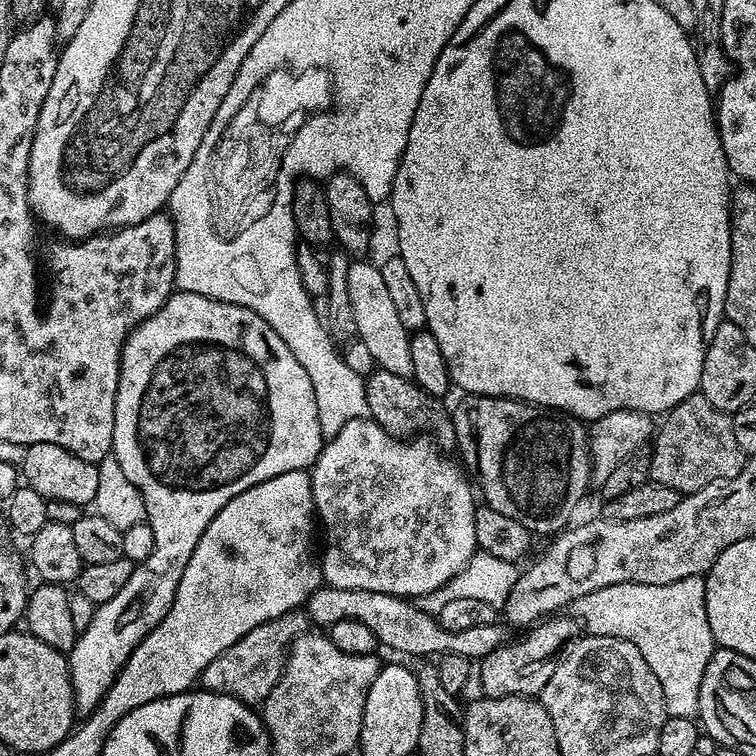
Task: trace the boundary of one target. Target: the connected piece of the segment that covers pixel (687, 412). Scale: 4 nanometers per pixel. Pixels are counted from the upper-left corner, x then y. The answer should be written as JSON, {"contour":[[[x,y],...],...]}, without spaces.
{"contour":[[[688,396],[661,420],[664,421],[657,432],[655,429],[652,457],[648,460],[648,476],[653,481],[687,494],[742,474],[746,457],[742,446],[738,446],[738,441],[734,439],[732,417],[710,406],[705,396]]]}

